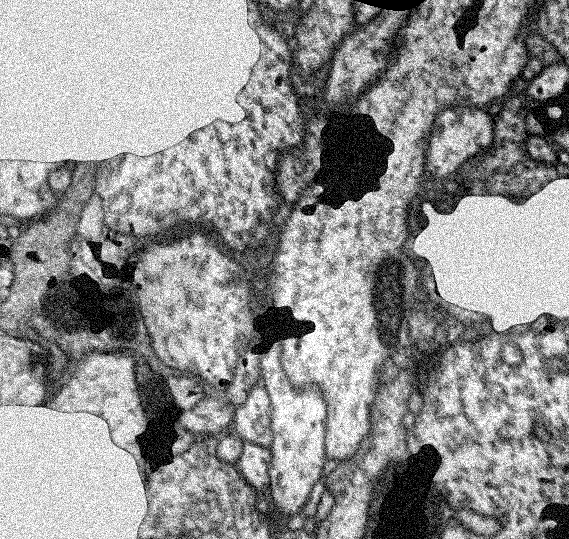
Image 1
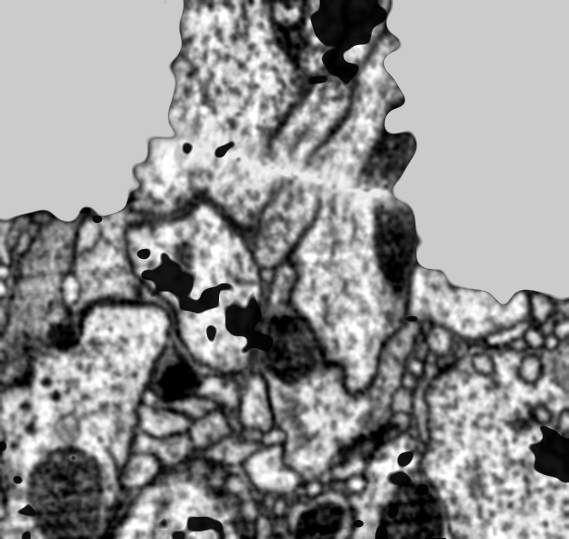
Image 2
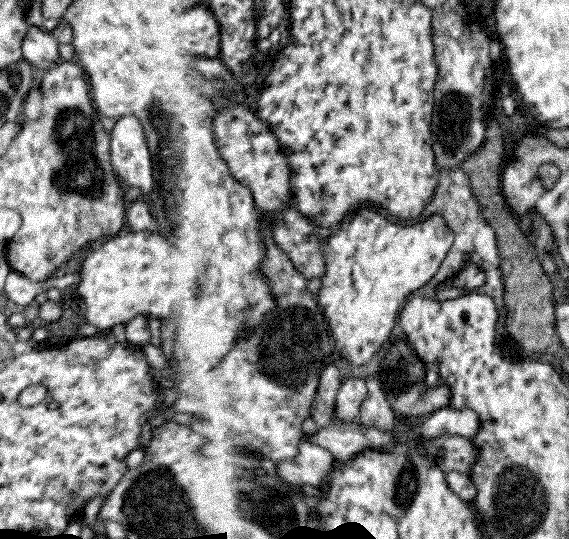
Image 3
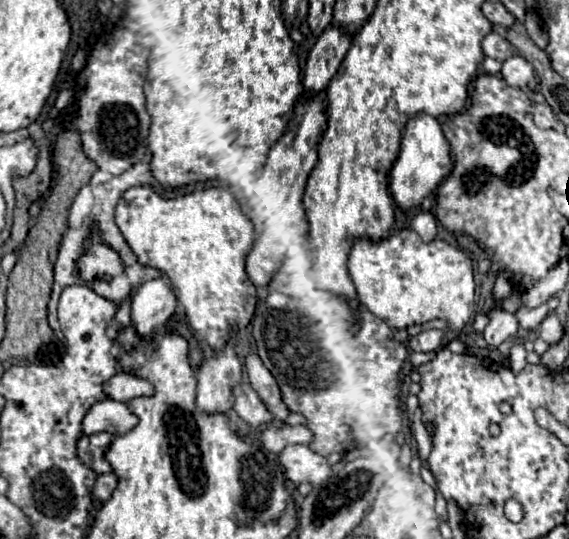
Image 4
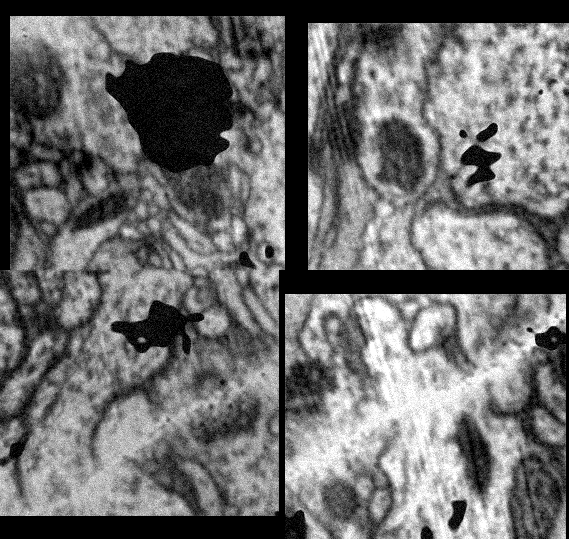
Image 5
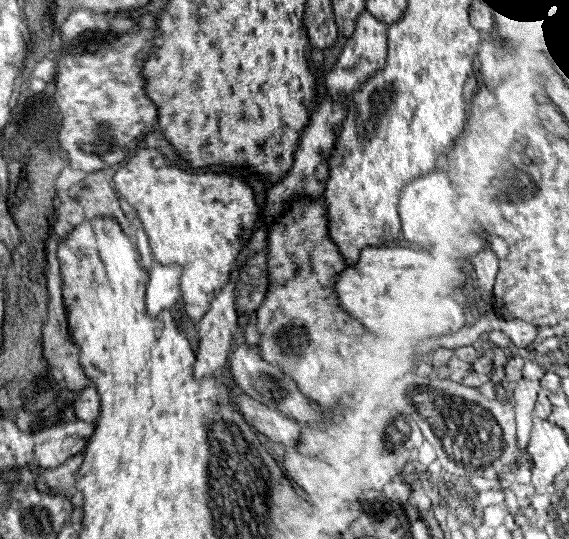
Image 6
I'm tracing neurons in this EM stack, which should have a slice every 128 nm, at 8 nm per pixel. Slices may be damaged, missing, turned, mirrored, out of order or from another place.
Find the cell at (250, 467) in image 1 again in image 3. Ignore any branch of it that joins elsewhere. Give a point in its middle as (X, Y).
(307, 470)

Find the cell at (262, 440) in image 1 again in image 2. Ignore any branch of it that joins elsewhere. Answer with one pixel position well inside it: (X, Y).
(255, 414)

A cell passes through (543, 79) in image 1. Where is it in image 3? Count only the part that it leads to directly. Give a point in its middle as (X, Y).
(39, 50)

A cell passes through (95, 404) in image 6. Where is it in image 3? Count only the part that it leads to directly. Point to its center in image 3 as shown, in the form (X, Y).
(419, 401)

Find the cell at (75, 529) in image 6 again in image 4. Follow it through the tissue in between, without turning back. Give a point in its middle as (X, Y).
(107, 484)

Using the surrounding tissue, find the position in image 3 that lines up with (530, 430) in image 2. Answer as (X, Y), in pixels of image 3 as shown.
(36, 409)

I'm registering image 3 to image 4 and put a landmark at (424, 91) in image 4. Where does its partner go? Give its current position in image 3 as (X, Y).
(133, 98)

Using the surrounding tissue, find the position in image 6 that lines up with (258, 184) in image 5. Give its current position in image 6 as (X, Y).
(526, 422)

